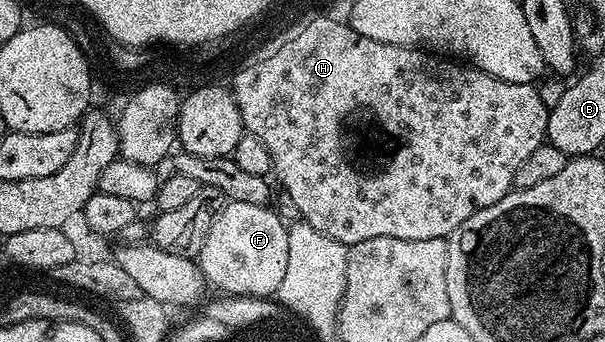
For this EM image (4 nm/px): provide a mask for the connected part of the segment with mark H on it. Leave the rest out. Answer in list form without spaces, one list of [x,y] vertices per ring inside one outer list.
[[[320,19],[310,26],[300,26],[291,35],[293,42],[271,54],[264,54],[258,61],[248,62],[241,73],[233,76],[233,94],[237,109],[241,113],[244,132],[261,141],[271,154],[271,169],[274,178],[279,178],[278,186],[293,197],[300,211],[302,222],[313,225],[321,233],[346,243],[369,241],[373,237],[397,237],[409,241],[429,241],[446,239],[453,234],[469,217],[481,209],[501,201],[515,187],[517,169],[525,165],[525,157],[533,149],[542,147],[547,137],[547,112],[549,108],[541,101],[535,83],[514,83],[501,81],[475,67],[428,53],[417,47],[389,45],[385,41],[373,41],[373,37],[361,37],[350,22]]]

